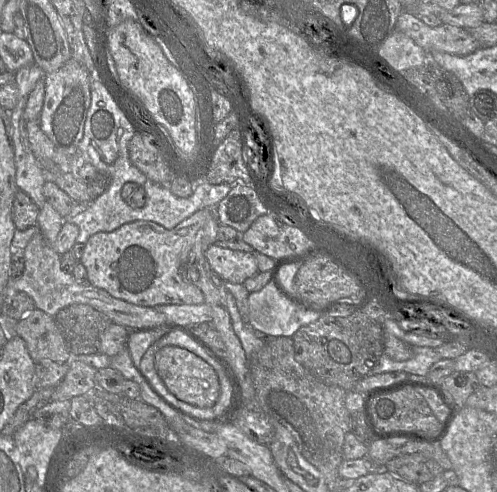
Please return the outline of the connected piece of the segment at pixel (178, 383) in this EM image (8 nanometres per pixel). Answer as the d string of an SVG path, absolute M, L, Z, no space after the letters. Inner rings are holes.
M165 346L155 354L155 370L167 389L179 400L198 408L211 408L219 400L220 383L214 368L187 349Z

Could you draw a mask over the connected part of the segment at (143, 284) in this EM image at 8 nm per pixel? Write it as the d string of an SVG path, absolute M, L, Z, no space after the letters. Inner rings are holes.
M203 208L183 220L173 229L145 220L137 220L122 225L112 232L98 232L85 243L86 247L80 262L87 270L91 285L104 289L113 297L146 307L159 305L181 305L205 303L205 296L200 288L187 282L188 261L197 232L212 217L212 208Z

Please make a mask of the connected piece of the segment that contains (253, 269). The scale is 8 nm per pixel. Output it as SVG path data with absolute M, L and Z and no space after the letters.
M213 244L206 251L206 258L212 269L223 280L235 284L243 284L248 278L260 272L257 259L251 252L232 250Z

